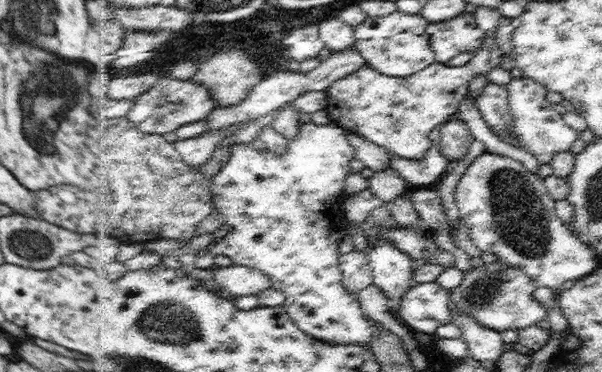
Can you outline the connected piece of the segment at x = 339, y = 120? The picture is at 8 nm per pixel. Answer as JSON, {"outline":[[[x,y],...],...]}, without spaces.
{"outline":[[[487,30],[484,44],[480,46],[480,50],[462,66],[448,66],[445,62],[437,60],[434,65],[408,77],[396,77],[384,74],[383,71],[376,70],[373,66],[363,66],[347,78],[338,80],[329,89],[325,110],[332,122],[351,132],[366,136],[372,142],[386,147],[392,154],[398,154],[400,158],[424,159],[428,155],[428,151],[437,145],[430,138],[430,134],[436,128],[443,128],[448,121],[458,119],[460,104],[466,98],[466,94],[471,92],[471,83],[475,76],[488,74],[490,70],[500,67],[502,61],[506,59],[504,51],[499,49],[494,38],[490,38],[490,36],[492,36],[492,32],[488,34]]]}

